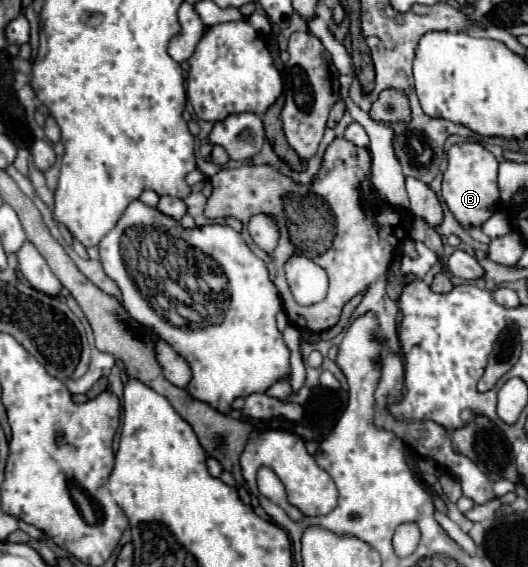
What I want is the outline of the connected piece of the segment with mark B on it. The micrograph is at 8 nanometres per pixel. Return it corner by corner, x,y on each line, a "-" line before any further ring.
456,143
448,151
448,167
442,179
442,199
462,227
480,227
500,207
500,193
496,185
498,161
480,143

